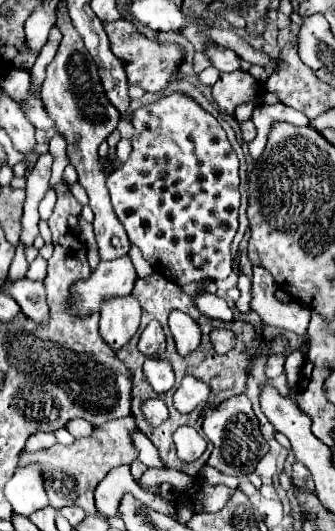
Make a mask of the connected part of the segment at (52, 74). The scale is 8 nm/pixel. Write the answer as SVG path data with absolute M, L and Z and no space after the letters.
M66 24L64 26L64 38L62 38L62 48L58 48L56 58L46 66L46 80L42 84L40 96L46 104L48 114L54 118L58 132L62 132L68 140L68 156L70 162L78 168L80 184L86 188L88 198L90 198L90 208L94 212L94 234L100 250L100 260L110 261L128 254L130 250L130 240L124 232L124 226L116 218L112 206L110 206L110 196L106 190L106 176L102 172L102 166L98 162L98 144L104 142L114 130L120 120L118 110L108 102L98 68L90 60L88 50L82 44L82 38L78 32Z

